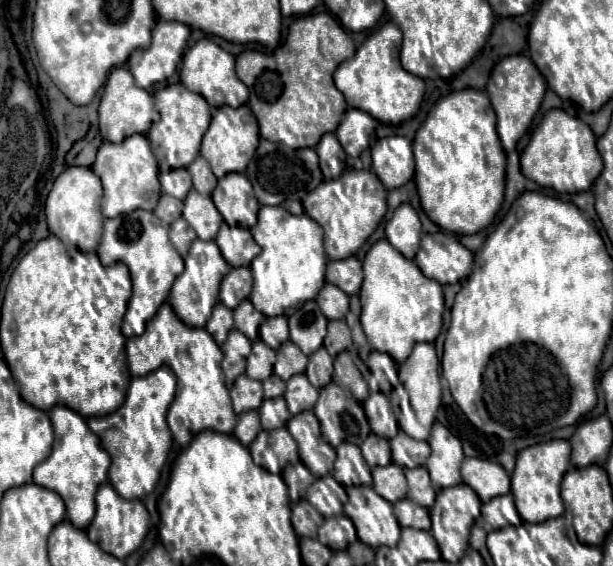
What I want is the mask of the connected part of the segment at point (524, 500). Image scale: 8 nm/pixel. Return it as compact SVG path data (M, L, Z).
M567 440L541 442L517 454L517 466L515 466L515 472L511 474L511 494L515 498L517 512L525 522L539 524L549 518L557 518L565 512L559 486L561 486L563 474L569 468L569 456L571 456L571 448Z

